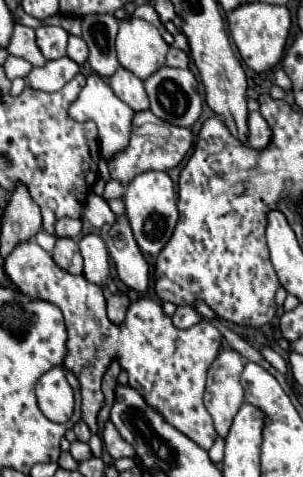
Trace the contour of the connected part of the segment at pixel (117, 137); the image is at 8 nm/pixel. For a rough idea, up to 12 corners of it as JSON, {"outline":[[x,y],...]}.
{"outline":[[98,74],[70,108],[94,120],[108,162],[130,144],[134,110]]}

